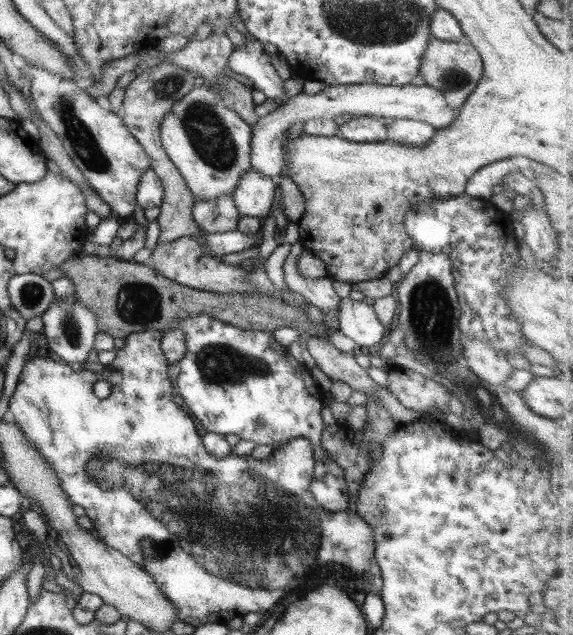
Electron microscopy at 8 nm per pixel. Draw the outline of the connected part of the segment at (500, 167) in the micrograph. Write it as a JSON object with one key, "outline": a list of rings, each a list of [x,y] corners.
{"outline":[[[496,160],[475,171],[464,185],[464,193],[473,198],[489,199],[490,189],[499,184],[502,177],[518,169],[509,160]]]}

